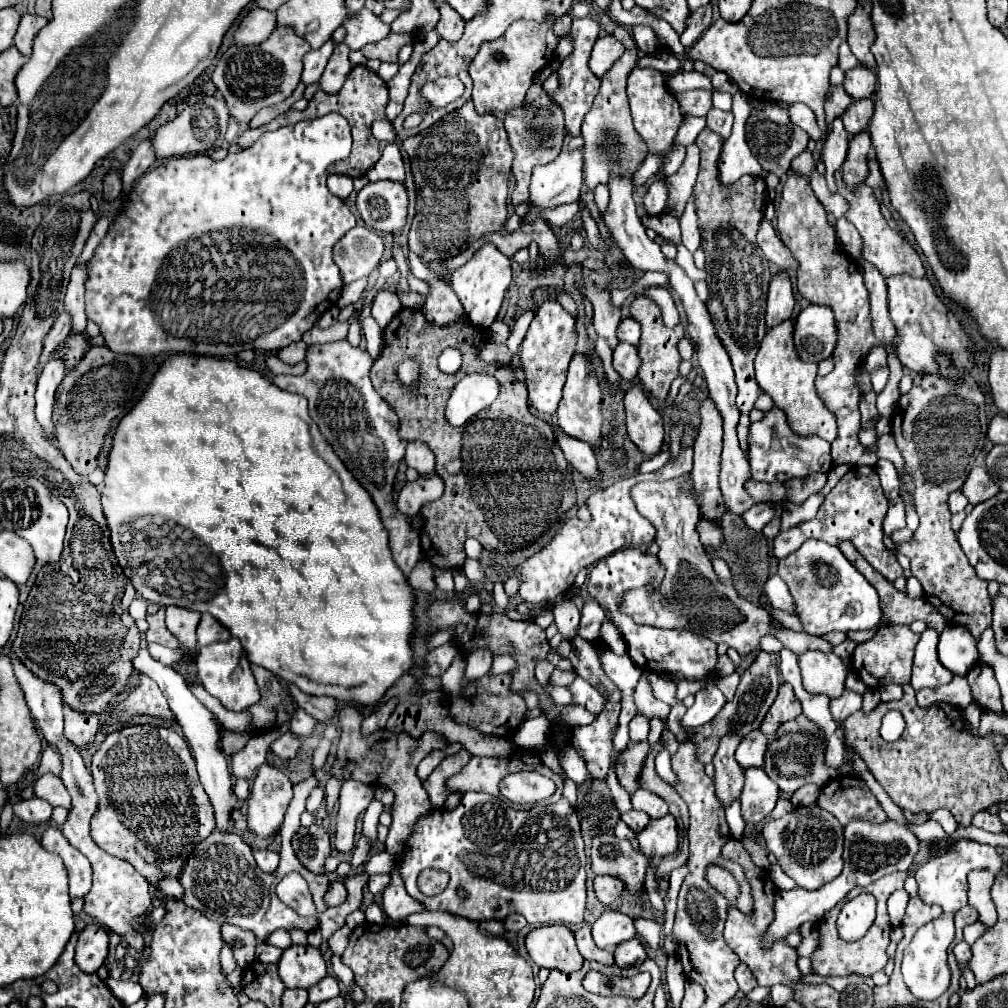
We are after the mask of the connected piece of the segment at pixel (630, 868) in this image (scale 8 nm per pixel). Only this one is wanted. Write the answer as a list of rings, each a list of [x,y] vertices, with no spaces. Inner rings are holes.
[[[611,834],[593,838],[593,846],[591,846],[593,872],[621,878],[631,894],[637,894],[643,890],[647,864],[649,864],[649,858],[633,850],[631,842],[627,840],[619,840]]]

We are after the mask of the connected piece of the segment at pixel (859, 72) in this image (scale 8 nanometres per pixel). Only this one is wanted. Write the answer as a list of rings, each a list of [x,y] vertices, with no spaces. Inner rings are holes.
[[[857,64],[853,70],[845,72],[845,80],[843,80],[843,88],[847,90],[847,94],[855,100],[861,98],[871,98],[873,90],[875,90],[875,72],[863,64]]]

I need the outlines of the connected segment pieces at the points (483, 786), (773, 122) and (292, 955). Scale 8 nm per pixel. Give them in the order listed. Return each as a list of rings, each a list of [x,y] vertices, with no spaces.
[[[471,756],[467,766],[457,772],[455,776],[445,780],[445,786],[449,792],[487,792],[493,796],[502,798],[499,790],[501,778],[505,778],[505,772],[509,770],[511,756],[497,758],[497,756]]]
[[[767,102],[765,110],[753,112],[747,120],[747,144],[765,172],[773,172],[777,176],[787,174],[791,160],[807,148],[807,142],[809,134],[789,122],[785,102]]]
[[[289,946],[279,960],[279,976],[287,988],[311,988],[327,974],[327,966],[319,948]]]

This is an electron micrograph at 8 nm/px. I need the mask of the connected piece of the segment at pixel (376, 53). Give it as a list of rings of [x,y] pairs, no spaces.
[[[391,34],[387,40],[365,46],[361,52],[365,58],[377,58],[381,62],[397,62],[397,52],[403,44],[413,44],[413,34]]]

